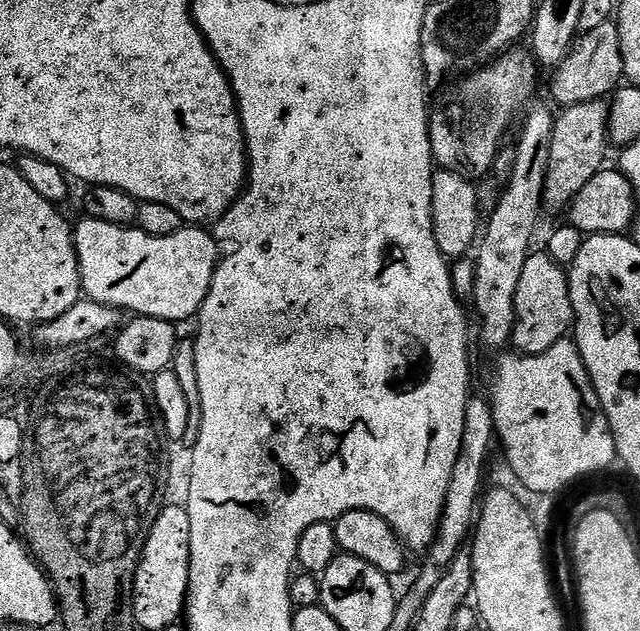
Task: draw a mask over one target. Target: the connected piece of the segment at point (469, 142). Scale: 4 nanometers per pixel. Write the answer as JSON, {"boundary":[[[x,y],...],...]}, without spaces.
{"boundary":[[[510,48],[493,59],[488,66],[480,67],[466,73],[462,82],[457,82],[449,90],[445,103],[438,110],[432,111],[429,120],[429,139],[433,149],[434,163],[442,170],[450,170],[470,180],[478,180],[490,173],[497,153],[506,141],[505,133],[513,126],[513,121],[522,117],[526,109],[525,101],[537,90],[537,73],[539,67],[537,59],[528,49]]]}

